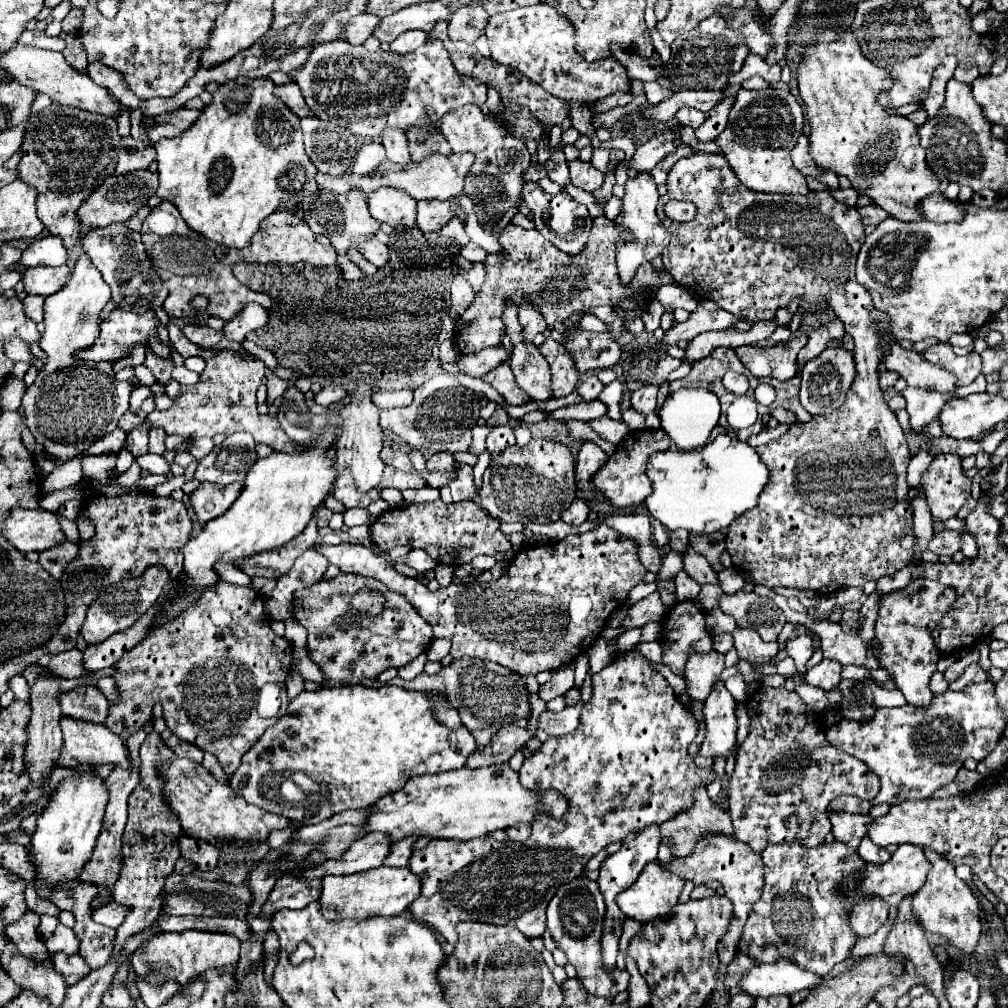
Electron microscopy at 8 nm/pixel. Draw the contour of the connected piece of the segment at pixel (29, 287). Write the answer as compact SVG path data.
M60 265L60 267L30 267L26 271L26 275L22 277L26 293L28 295L42 295L48 297L56 291L60 291L60 287L64 287L64 283L68 281L70 269L68 265Z

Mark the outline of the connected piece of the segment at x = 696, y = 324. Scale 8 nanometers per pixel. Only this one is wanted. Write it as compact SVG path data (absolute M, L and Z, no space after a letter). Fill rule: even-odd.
M700 301L686 321L676 323L670 331L664 333L660 345L678 345L680 341L692 341L704 331L722 331L726 327L732 327L736 321L740 321L740 317L730 315L716 303Z

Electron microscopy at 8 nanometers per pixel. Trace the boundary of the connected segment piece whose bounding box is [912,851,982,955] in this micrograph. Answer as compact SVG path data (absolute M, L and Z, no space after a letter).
M926 851L926 857L932 863L932 871L928 873L926 885L912 897L912 909L926 931L944 937L952 947L960 949L964 955L972 955L982 931L978 901L970 885L966 885L956 877L954 867L942 855L934 851Z

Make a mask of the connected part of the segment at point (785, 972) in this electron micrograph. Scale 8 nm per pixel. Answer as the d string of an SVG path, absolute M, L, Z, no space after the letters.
M788 959L776 963L762 963L748 969L738 981L738 989L750 997L770 997L770 995L792 995L802 989L812 989L822 981L822 977L804 971Z

